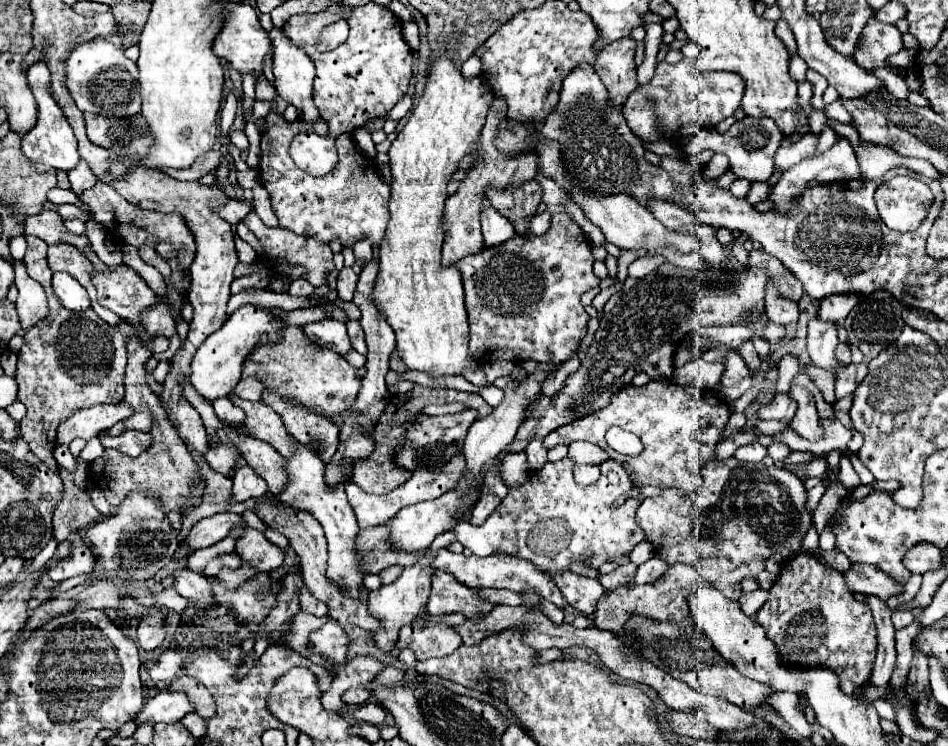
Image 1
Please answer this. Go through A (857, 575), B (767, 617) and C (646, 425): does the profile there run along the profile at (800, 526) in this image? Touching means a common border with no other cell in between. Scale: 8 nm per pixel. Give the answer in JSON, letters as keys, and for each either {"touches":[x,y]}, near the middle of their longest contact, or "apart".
{"A":"apart","B":{"touches":[793,557]},"C":{"touches":[698,488]}}

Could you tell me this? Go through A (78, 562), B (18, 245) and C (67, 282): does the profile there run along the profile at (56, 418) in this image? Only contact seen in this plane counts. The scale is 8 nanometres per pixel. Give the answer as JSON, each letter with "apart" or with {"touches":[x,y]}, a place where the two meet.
{"A":"apart","B":{"touches":[26,247]},"C":{"touches":[60,300]}}

